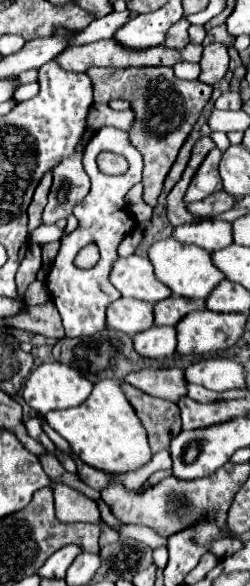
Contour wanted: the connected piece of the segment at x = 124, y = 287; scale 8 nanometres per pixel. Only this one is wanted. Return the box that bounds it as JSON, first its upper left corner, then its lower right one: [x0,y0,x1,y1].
[110,255,172,303]

